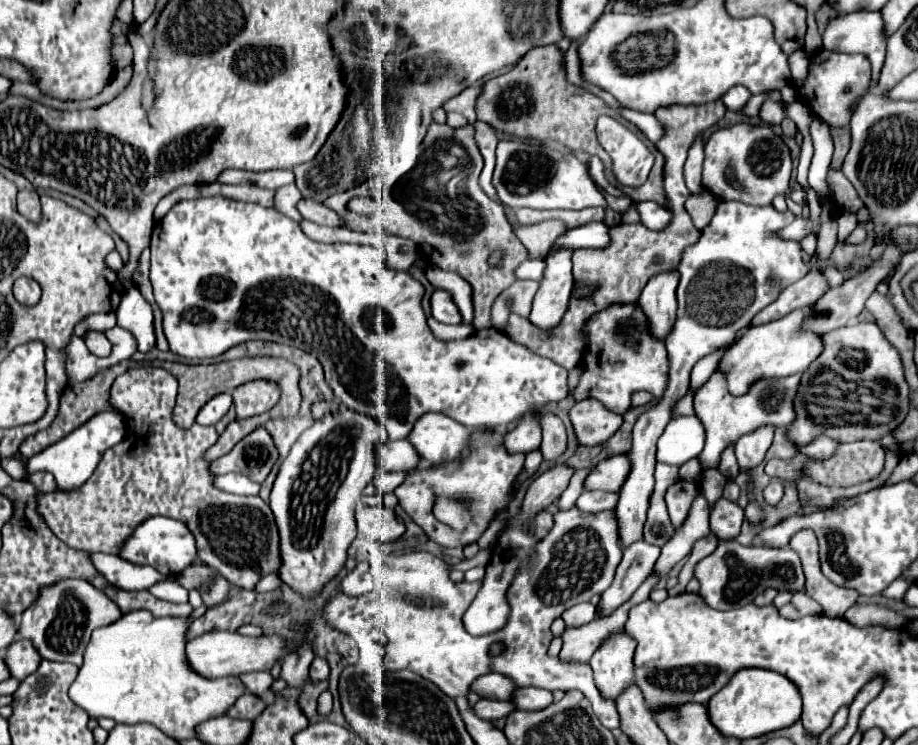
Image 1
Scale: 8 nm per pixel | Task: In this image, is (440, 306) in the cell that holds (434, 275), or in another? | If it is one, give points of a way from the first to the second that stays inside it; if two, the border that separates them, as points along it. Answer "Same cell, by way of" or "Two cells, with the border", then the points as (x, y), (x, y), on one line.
Two cells, with the border (435, 289), (446, 290), (451, 294), (461, 313), (463, 323)

